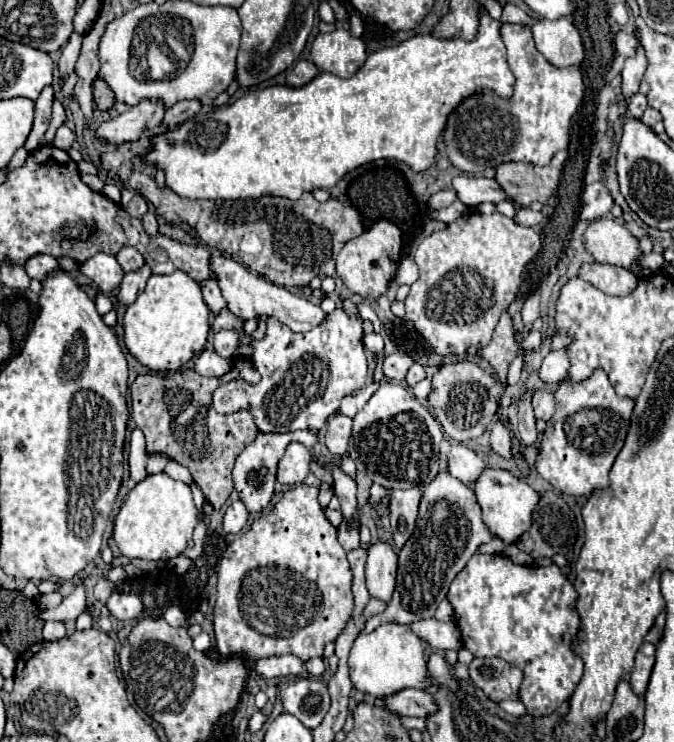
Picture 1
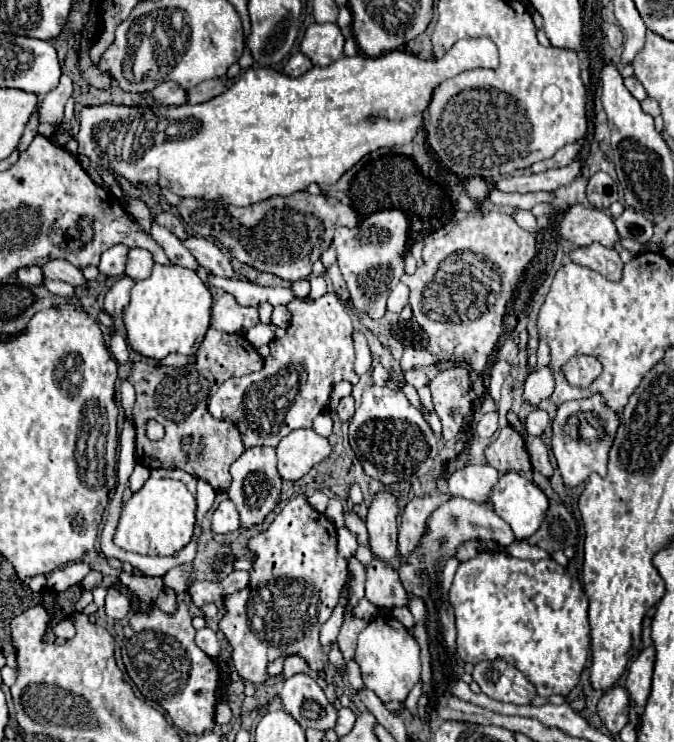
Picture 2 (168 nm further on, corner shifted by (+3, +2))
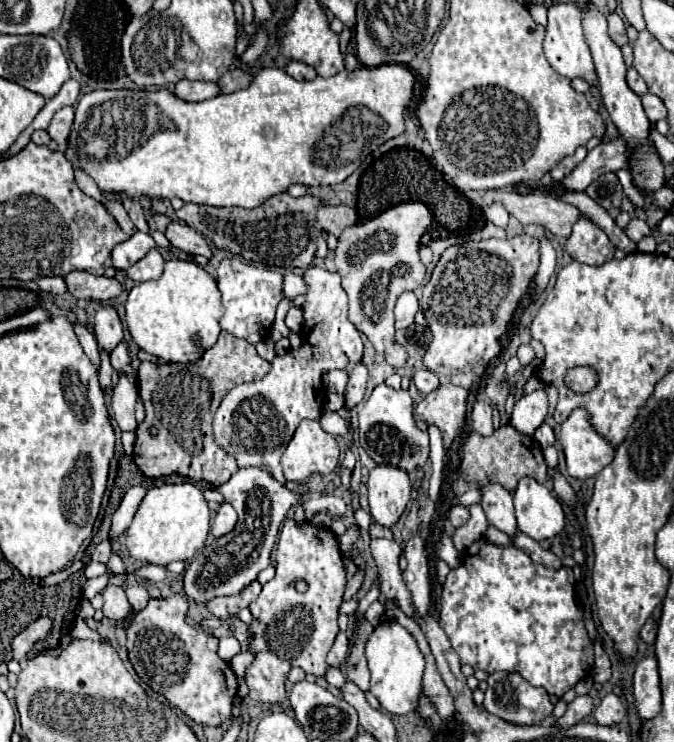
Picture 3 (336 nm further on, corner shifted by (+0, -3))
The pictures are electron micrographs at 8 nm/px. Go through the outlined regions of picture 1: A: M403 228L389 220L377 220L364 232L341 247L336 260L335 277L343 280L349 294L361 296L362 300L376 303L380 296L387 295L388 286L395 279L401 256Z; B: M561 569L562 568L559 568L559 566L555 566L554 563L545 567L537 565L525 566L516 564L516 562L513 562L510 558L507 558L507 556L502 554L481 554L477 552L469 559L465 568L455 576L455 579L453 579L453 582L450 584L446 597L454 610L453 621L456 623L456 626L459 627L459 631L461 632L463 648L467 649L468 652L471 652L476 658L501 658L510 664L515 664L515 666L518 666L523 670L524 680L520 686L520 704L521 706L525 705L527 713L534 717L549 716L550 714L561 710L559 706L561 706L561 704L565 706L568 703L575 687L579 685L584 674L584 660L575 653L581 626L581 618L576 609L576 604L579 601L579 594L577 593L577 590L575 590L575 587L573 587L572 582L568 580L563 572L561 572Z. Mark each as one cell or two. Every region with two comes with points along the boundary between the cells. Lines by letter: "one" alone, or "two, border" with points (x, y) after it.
A: one
B: one

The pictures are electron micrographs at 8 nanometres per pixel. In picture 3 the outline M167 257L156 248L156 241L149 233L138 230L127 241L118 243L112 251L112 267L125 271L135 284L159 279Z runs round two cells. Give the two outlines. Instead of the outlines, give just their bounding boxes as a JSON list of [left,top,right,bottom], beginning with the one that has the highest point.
[[112,230,156,271],[125,248,166,284]]

